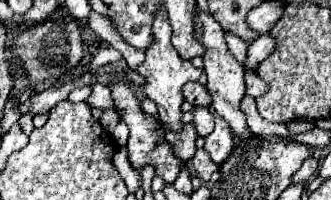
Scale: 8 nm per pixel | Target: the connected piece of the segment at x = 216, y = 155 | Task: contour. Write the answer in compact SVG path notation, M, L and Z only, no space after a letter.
M209 106L209 112L215 116L215 130L205 138L203 148L209 152L209 156L211 156L211 160L215 164L221 164L229 156L229 152L233 148L233 138L231 138L229 124L215 112L213 106Z

